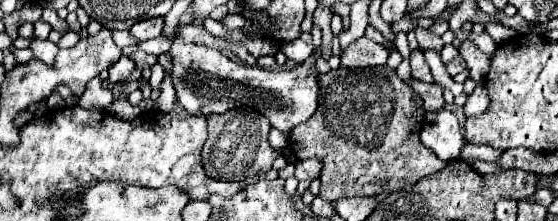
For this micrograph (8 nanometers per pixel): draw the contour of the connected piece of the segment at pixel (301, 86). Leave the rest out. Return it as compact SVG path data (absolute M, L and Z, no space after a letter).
M175 36L169 54L173 58L171 80L181 106L189 114L209 116L223 114L237 106L253 106L271 120L273 128L289 134L293 126L309 120L317 108L319 73L315 69L316 56L321 55L320 47L303 64L291 70L263 70L259 66L243 66L215 48L187 44L181 36Z

